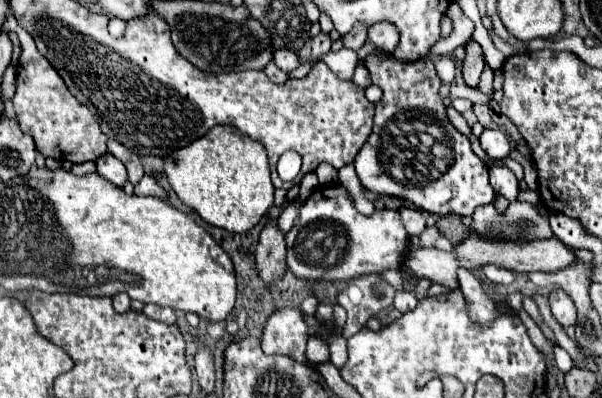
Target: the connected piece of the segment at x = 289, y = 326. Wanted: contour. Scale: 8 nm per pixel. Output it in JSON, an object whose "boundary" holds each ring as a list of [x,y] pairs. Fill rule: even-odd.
{"boundary":[[[279,308],[265,324],[261,346],[265,348],[265,354],[285,354],[305,366],[311,366],[311,362],[305,356],[307,340],[309,326],[305,322],[303,310]]]}

